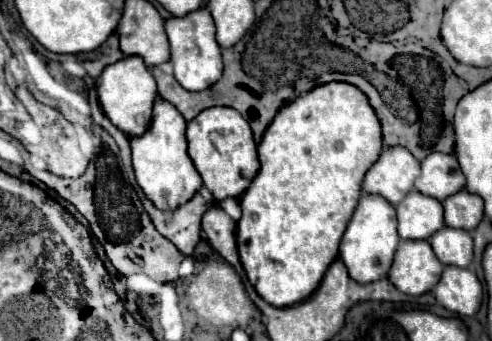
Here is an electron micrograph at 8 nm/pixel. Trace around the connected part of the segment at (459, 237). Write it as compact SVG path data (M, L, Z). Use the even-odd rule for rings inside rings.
M443 227L429 237L429 243L443 265L467 267L473 259L473 239L465 229Z

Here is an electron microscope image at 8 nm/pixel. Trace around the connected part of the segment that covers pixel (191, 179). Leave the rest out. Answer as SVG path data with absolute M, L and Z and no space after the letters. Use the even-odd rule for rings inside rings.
M157 97L153 105L153 121L149 129L139 137L131 137L133 169L135 169L137 183L141 185L145 195L163 211L183 205L203 185L191 157L187 155L185 127L187 123L177 111L177 107Z

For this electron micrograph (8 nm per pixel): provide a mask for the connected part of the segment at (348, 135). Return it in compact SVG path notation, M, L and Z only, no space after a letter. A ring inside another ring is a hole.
M331 81L313 87L293 101L285 101L275 113L259 143L261 169L243 195L243 215L237 223L237 249L243 269L269 305L297 305L317 289L325 269L337 259L341 237L363 193L363 177L381 149L381 123L375 109L369 105L369 97L351 83Z

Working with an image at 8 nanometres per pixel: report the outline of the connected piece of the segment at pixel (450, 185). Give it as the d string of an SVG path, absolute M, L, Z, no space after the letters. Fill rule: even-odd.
M429 153L421 161L421 175L415 181L415 189L423 195L443 201L445 197L461 191L465 187L465 175L455 159L447 153Z

